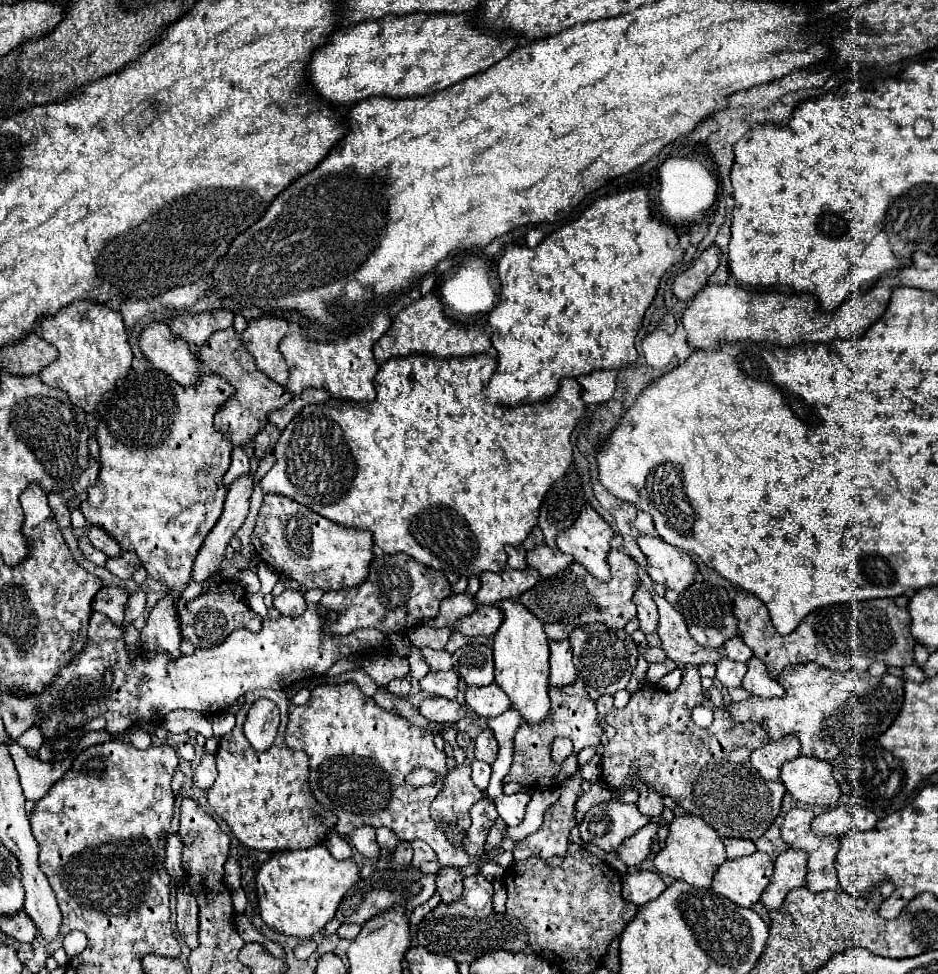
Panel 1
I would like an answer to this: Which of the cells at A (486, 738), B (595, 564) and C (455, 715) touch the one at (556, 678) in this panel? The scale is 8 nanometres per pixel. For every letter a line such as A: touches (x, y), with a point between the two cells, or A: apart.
A: apart
B: apart
C: apart

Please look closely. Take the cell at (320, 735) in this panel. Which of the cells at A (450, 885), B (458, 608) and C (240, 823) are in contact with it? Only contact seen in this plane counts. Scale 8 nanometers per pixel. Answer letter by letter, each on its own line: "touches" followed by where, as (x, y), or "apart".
A: touches (450, 866)
B: apart
C: touches (308, 769)

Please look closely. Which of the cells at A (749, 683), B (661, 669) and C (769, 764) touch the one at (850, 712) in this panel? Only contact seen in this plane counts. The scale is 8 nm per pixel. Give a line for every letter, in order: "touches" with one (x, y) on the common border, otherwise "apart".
A: touches (772, 697)
B: apart
C: touches (788, 734)

